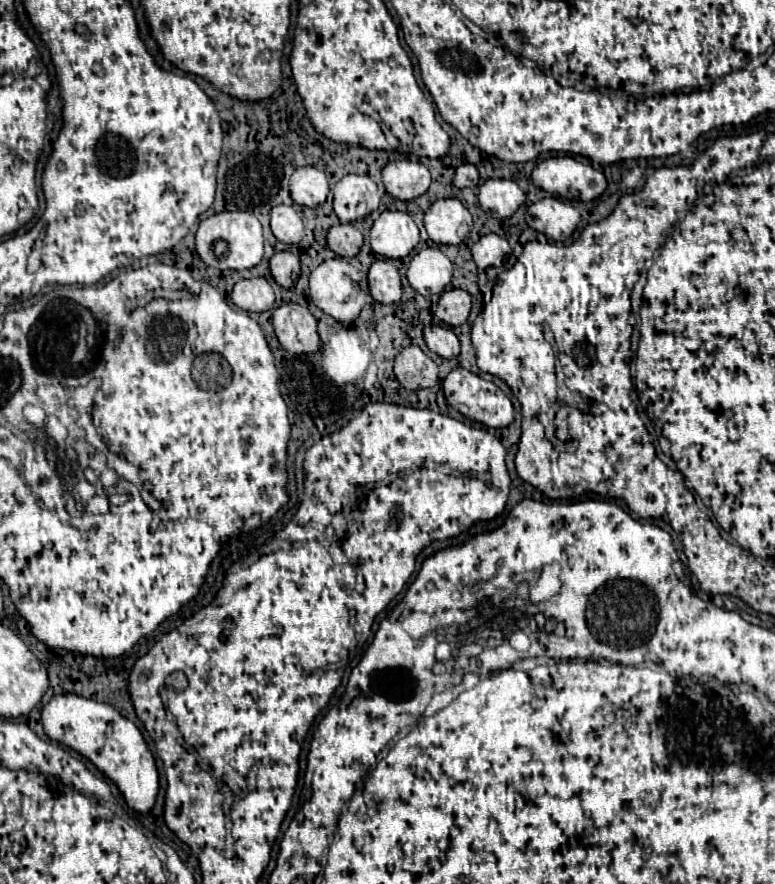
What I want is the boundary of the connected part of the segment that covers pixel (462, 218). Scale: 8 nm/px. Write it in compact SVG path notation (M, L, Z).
M436 200L424 216L428 236L436 244L462 244L472 230L472 216L460 200Z

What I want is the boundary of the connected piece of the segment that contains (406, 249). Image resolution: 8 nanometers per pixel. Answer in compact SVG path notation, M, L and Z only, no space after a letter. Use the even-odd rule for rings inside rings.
M382 212L372 230L370 230L370 246L378 256L384 258L404 258L408 256L416 244L420 242L420 232L416 222L406 212Z

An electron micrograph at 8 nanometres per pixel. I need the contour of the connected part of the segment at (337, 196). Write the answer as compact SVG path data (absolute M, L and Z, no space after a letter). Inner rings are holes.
M344 176L334 188L334 212L342 224L360 220L378 210L380 194L376 182L368 176Z

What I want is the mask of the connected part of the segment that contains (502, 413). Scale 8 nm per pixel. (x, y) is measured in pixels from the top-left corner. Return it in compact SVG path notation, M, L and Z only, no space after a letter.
M456 368L444 378L442 388L444 388L444 396L448 404L468 420L474 420L488 428L506 428L514 420L514 408L512 408L510 398L496 384L480 378L478 374L472 374L464 368Z

